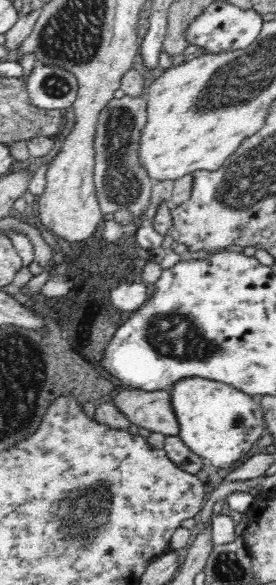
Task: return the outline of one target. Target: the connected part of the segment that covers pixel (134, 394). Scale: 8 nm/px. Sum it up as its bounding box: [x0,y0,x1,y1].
[113,389,180,436]

